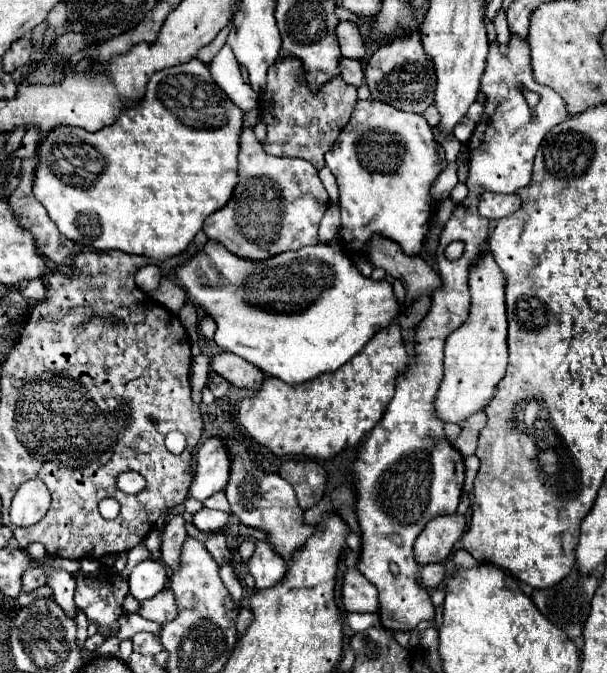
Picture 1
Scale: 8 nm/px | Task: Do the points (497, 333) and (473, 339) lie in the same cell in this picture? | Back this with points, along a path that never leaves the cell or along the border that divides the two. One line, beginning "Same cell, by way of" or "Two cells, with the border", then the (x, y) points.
Same cell, by way of (486, 338)

